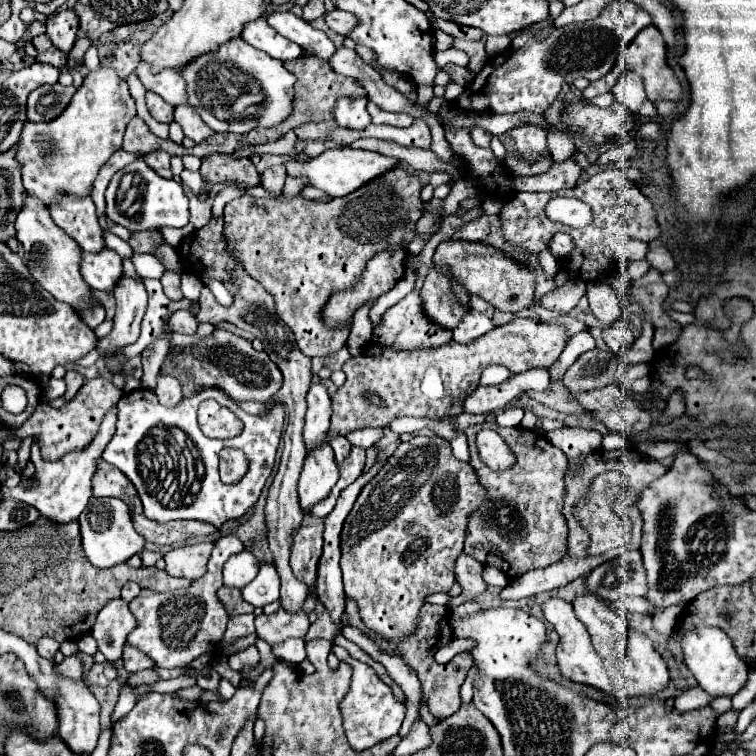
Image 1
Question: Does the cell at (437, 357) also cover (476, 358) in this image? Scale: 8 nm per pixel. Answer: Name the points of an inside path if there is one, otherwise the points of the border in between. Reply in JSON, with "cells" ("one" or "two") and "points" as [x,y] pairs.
{"cells":"one","points":[[463,368]]}

